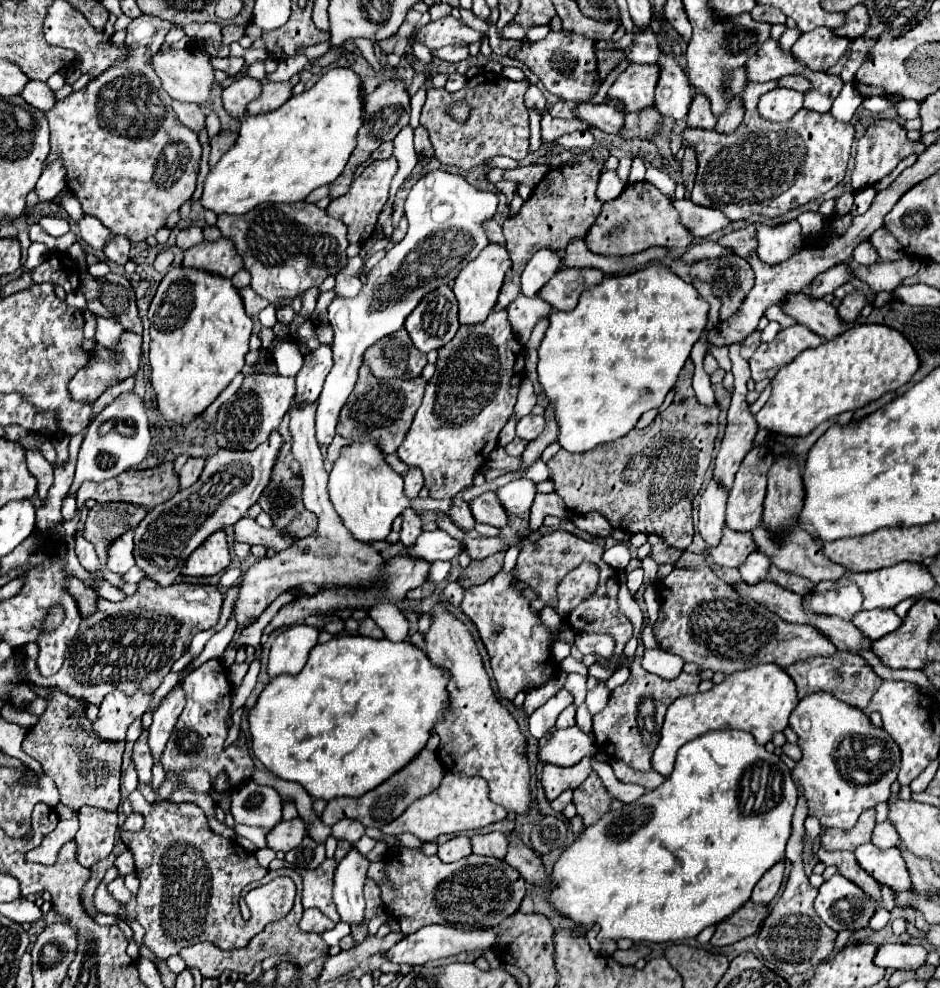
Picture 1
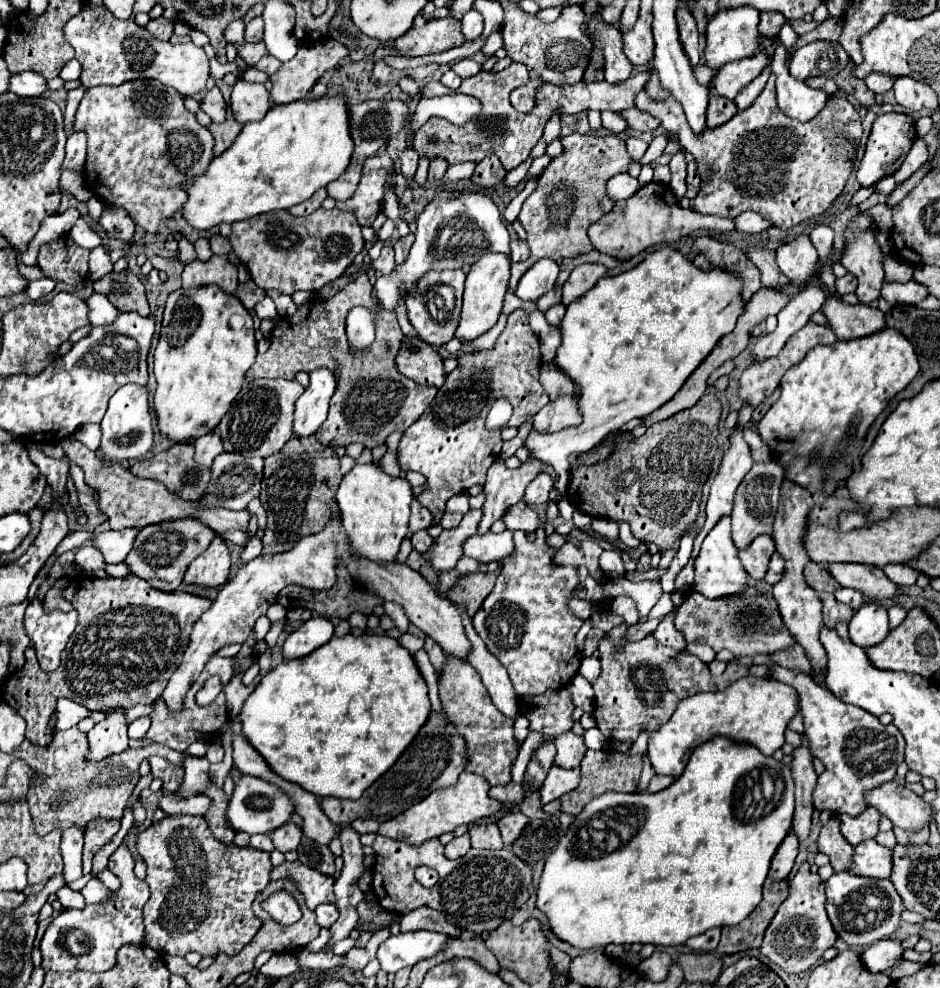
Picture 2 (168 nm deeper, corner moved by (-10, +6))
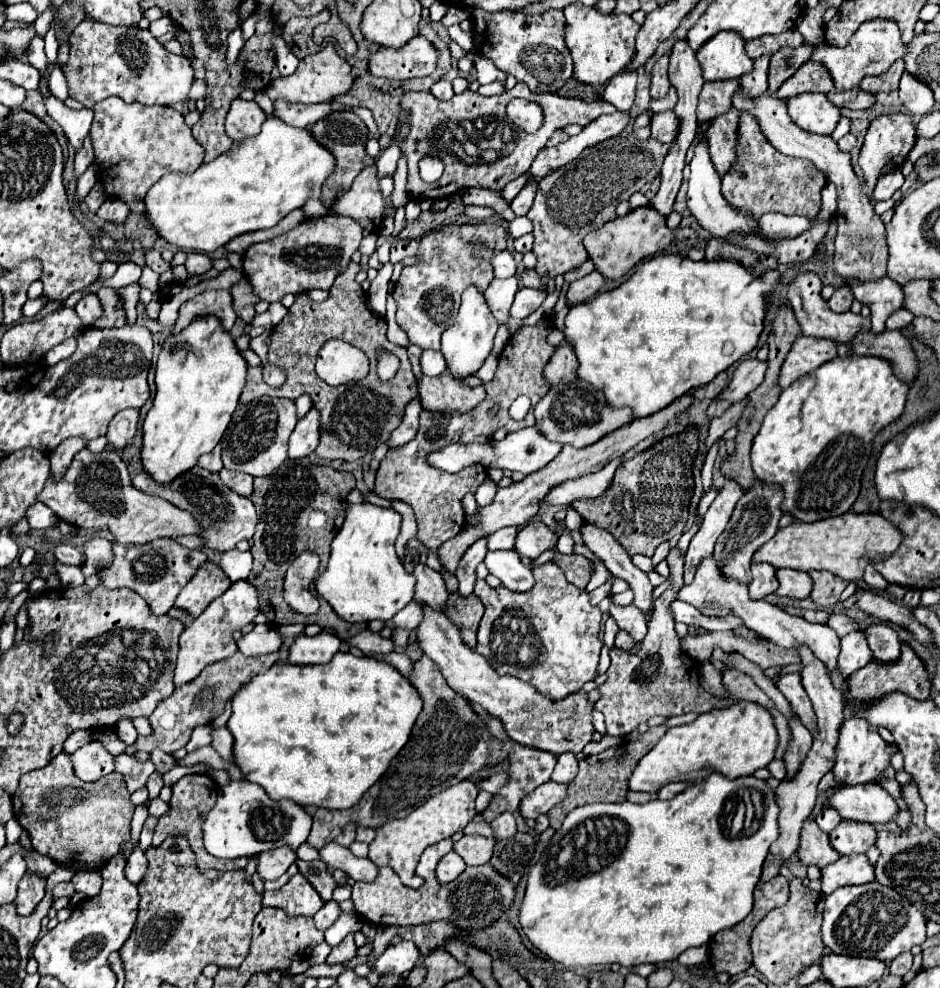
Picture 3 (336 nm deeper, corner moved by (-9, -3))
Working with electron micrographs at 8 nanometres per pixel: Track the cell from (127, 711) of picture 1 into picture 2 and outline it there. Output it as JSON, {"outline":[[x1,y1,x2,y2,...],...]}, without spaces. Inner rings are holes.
{"outline":[[114,711,106,717,106,721,96,723,88,731,88,761,102,761,110,755,122,753,128,749,128,723,122,711]]}

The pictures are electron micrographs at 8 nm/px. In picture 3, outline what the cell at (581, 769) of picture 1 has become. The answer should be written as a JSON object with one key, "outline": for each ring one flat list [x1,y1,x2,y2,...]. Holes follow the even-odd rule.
{"outline":[[547,782,541,784,539,788,535,788,529,796,523,798,519,812,523,814,523,818,537,818,539,814,547,814,547,810,551,810,555,804,563,802,567,794,567,784,559,784,559,782]]}

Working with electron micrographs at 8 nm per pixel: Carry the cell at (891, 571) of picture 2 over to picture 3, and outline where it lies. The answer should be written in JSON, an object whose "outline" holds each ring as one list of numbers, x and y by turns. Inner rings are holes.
{"outline":[[873,566,865,568,865,576,863,576,863,580,865,580,865,584,867,584,869,588,875,588,875,590,885,590,885,588,889,586,887,580,885,580,877,570,873,570]]}

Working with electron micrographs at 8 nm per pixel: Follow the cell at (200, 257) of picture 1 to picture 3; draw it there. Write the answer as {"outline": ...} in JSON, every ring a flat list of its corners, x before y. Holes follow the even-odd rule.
{"outline":[[205,290,201,294,197,294,195,298,187,300,179,308,179,318,173,326,173,330,181,332,197,314,215,314,217,318,221,318,225,330,231,330,231,326,237,320,237,316,233,312,231,292,229,290]]}

